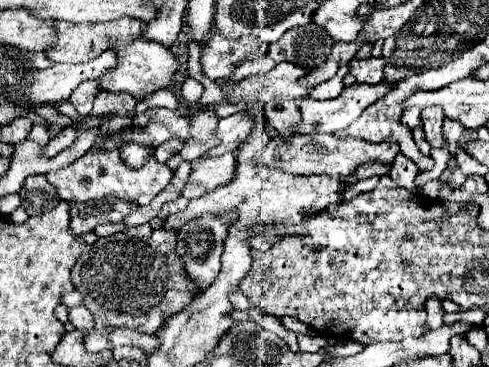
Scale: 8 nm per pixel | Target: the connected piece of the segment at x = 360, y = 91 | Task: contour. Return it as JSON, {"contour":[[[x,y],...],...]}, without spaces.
{"contour":[[[382,81],[378,85],[366,85],[366,83],[354,83],[354,85],[348,85],[344,87],[344,91],[336,97],[336,99],[330,99],[330,101],[312,101],[312,99],[302,99],[300,101],[300,111],[302,111],[302,123],[298,125],[298,133],[302,135],[308,135],[308,133],[338,133],[342,129],[346,129],[352,121],[356,121],[362,111],[376,103],[380,97],[384,97],[394,85]]]}

